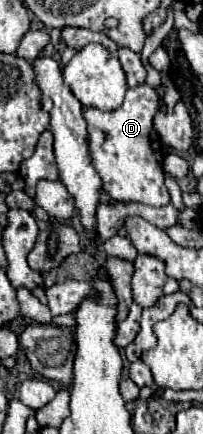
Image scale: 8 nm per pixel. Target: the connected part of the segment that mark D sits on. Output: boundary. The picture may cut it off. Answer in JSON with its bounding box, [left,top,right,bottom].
[84,83,170,207]

